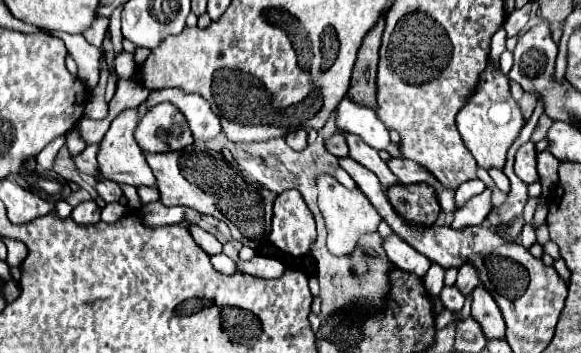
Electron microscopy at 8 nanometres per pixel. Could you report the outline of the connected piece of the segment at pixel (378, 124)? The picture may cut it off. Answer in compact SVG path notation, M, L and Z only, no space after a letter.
M345 96L341 104L337 106L335 124L341 132L351 132L351 134L361 136L367 144L371 144L371 148L387 150L391 156L401 158L399 144L393 144L389 140L389 132L383 126L383 122L377 118L373 108L355 104L349 96Z

